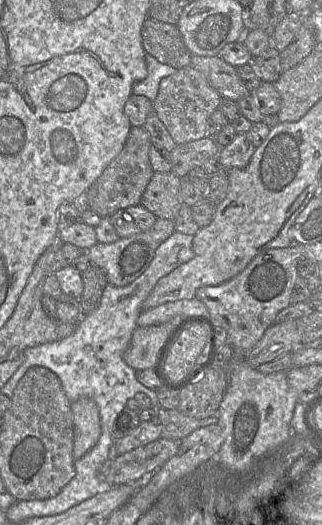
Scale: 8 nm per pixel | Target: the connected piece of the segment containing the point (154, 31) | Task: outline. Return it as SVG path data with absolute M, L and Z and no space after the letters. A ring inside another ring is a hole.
M147 17L141 29L145 52L162 64L179 70L191 64L192 53L175 24Z

